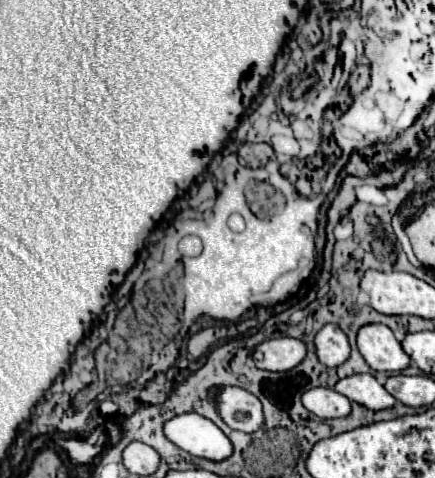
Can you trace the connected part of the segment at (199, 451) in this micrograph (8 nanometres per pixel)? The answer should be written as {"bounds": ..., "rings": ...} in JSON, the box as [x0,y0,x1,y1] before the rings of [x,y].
{"bounds":[164,413,234,461],"rings":[[[184,413],[164,425],[168,439],[194,457],[224,461],[234,453],[232,441],[210,421],[196,413]]]}

